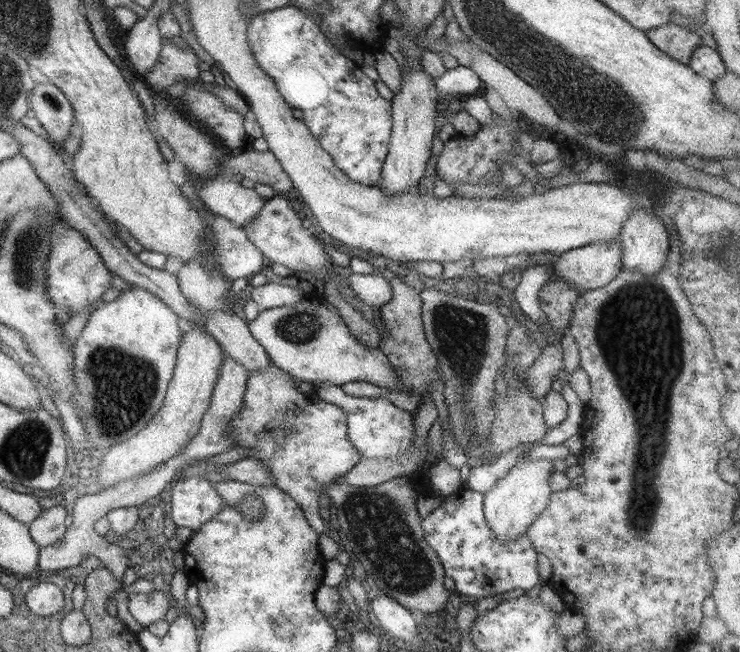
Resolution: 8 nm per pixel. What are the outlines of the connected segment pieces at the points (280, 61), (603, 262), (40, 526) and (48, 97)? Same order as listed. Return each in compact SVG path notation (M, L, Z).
M292 5L254 14L247 23L247 40L260 68L276 83L286 102L292 108L302 110L303 123L321 147L330 153L335 165L358 184L378 185L391 143L393 108L391 101L380 97L375 81L362 72L359 64L334 49L319 25Z
M620 239L587 245L557 254L552 273L572 283L579 292L602 288L618 277L622 266Z
M63 503L55 505L49 510L44 510L42 515L28 526L32 540L39 547L46 547L59 542L68 529L65 522L70 515L69 511L70 509Z
M38 83L29 95L32 110L52 142L63 144L75 124L75 112L66 95L52 83Z

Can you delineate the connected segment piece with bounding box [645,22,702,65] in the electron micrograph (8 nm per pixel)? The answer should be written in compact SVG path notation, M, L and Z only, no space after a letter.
M675 23L651 28L645 31L648 40L673 59L689 64L693 52L702 46L701 37L694 29L682 27Z

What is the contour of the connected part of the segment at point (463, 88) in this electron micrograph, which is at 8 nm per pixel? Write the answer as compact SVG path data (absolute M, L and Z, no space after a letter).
M458 66L448 69L442 76L433 80L434 88L444 94L460 93L463 95L474 95L480 88L481 78L467 66Z

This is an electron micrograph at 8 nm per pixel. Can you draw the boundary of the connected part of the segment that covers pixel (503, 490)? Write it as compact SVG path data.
M544 456L540 460L512 462L512 470L483 495L484 517L497 540L508 542L522 536L544 512L553 493L549 485L549 472L554 470L551 459Z

